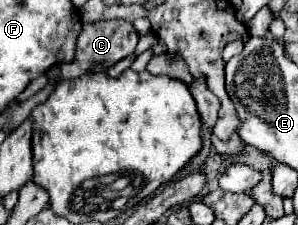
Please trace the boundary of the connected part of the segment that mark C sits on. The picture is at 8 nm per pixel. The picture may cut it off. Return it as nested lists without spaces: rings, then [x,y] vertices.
[[[115,18],[115,20],[103,20],[103,22],[93,22],[93,24],[83,24],[83,30],[77,38],[77,52],[73,62],[65,62],[61,64],[61,76],[63,78],[77,78],[87,74],[89,70],[97,70],[97,68],[109,68],[115,62],[123,60],[125,56],[135,52],[139,34],[133,28],[131,22],[123,20],[123,18]]]

